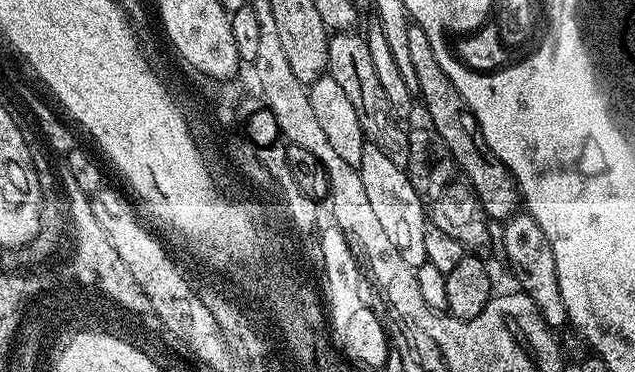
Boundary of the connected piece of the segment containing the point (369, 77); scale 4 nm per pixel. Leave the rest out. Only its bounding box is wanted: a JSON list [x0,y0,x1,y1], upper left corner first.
[328,32,409,169]

